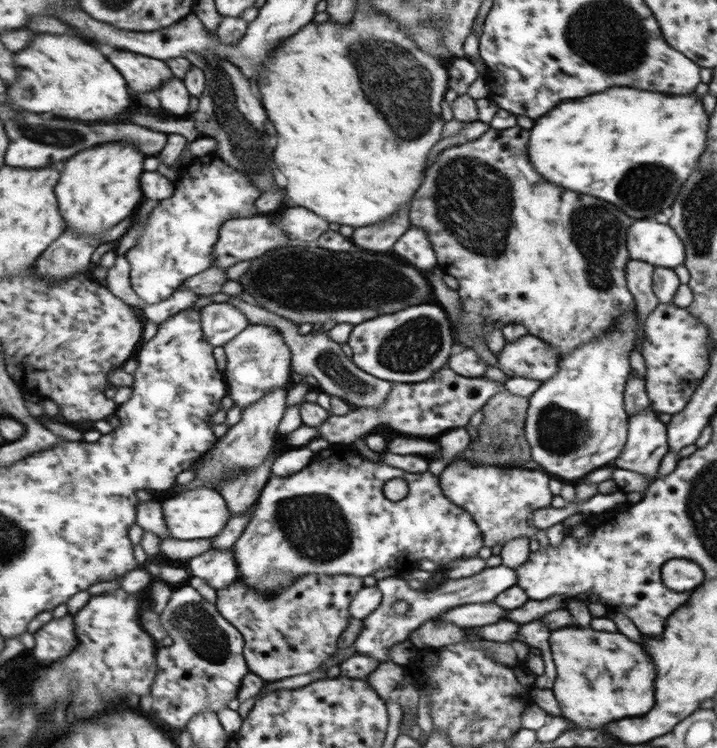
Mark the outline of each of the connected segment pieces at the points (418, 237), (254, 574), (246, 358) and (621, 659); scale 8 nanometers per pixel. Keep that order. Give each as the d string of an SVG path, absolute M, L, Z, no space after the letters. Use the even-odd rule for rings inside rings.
M410 226L410 230L394 243L393 250L404 257L405 261L412 262L413 266L424 270L432 270L437 266L437 256L432 243L426 231L420 230L420 227Z
M338 444L322 450L308 468L292 477L274 474L259 504L256 515L235 548L241 578L250 584L250 588L268 594L268 597L286 592L296 578L310 573L346 574L360 578L374 576L377 580L405 577L422 558L433 560L442 569L456 559L476 557L482 548L483 534L478 530L478 523L467 510L456 506L443 494L438 476L432 476L430 472L410 474L384 462L374 464L348 446L344 448ZM392 478L404 478L408 486L408 495L398 502L384 498L382 492L384 484Z
M251 324L234 340L224 346L229 358L225 372L230 384L229 396L245 411L249 405L262 400L268 392L292 385L293 352L280 328Z
M591 626L586 628L564 627L551 631L549 643L556 666L552 691L561 708L561 716L578 727L600 730L610 720L637 718L650 712L654 700L654 674L652 660L644 654L638 643L620 632L602 632Z

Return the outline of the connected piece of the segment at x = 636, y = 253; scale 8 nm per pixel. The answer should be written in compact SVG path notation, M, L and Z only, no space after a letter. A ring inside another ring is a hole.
M634 219L627 232L628 253L632 260L642 260L652 266L674 269L685 265L687 250L683 239L675 233L675 229L668 223L662 224L655 219Z

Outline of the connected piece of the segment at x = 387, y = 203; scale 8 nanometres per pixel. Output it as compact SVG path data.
M366 1L358 2L358 11L352 23L348 25L336 25L329 21L323 24L312 22L311 25L300 30L296 36L288 38L287 42L284 42L286 46L282 50L278 50L276 56L268 62L264 78L262 78L262 92L264 92L266 108L270 112L272 122L276 122L278 132L280 132L280 142L278 142L274 157L276 157L276 163L278 163L286 190L289 193L290 204L305 206L316 213L320 213L320 216L329 223L336 222L342 226L351 226L353 229L370 226L370 224L376 224L376 222L390 218L396 210L408 206L414 192L420 188L425 172L424 168L428 162L428 152L430 152L430 148L434 148L436 142L442 139L445 121L442 120L442 113L440 113L440 102L442 102L442 96L446 92L446 80L448 80L448 72L442 66L442 60L424 52L418 46L418 42L408 34L408 30L400 27L399 23L395 22L391 16L376 13L371 8L370 2Z

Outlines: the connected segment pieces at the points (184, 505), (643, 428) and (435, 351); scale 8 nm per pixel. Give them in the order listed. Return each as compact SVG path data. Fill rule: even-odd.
M202 486L198 490L194 489L194 492L182 492L178 494L176 498L170 498L164 502L164 514L166 514L166 522L172 530L172 536L174 538L180 538L180 540L196 540L204 538L219 537L220 534L227 530L226 526L231 525L234 514L230 512L232 508L228 508L226 504L226 498L216 492L216 490L208 490L208 486Z
M644 408L632 416L628 444L613 465L644 474L653 481L667 452L667 425L660 421L653 409Z
M424 303L355 325L347 343L352 348L353 363L366 374L396 383L424 382L450 356L452 328L446 312L438 304Z

